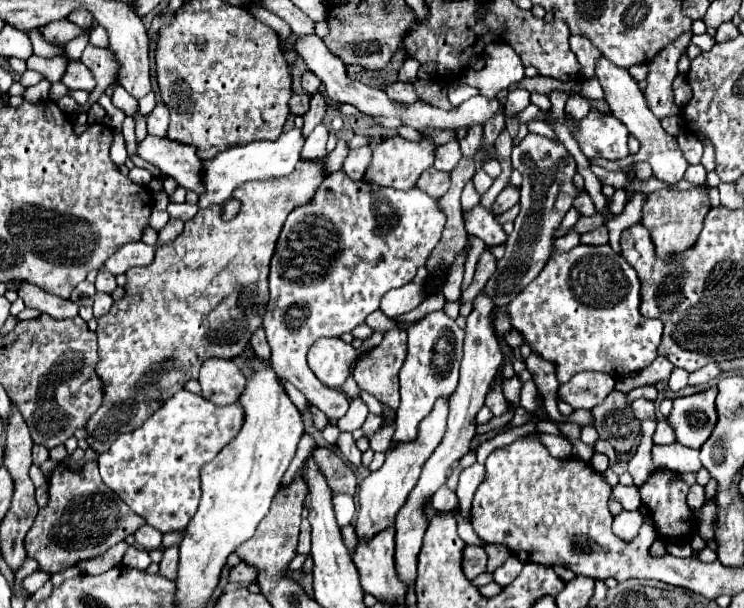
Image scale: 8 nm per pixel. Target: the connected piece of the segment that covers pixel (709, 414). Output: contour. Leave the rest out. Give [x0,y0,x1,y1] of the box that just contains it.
[668,387,716,449]

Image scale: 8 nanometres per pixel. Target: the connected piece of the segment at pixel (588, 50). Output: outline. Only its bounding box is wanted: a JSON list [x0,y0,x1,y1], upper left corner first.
[570,35,598,79]

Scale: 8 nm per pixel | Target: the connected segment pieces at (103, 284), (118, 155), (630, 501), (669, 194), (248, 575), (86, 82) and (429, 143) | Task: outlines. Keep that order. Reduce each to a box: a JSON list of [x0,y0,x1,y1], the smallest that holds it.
[[96,269,118,293],[110,131,128,165],[612,485,640,509],[640,187,710,259],[230,563,256,585],[62,61,96,91],[364,135,438,191]]

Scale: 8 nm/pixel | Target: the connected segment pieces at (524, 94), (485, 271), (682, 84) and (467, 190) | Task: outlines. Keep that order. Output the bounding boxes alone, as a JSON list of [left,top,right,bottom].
[[505,88,530,117],[460,247,496,303],[672,75,692,107],[462,183,480,215]]

